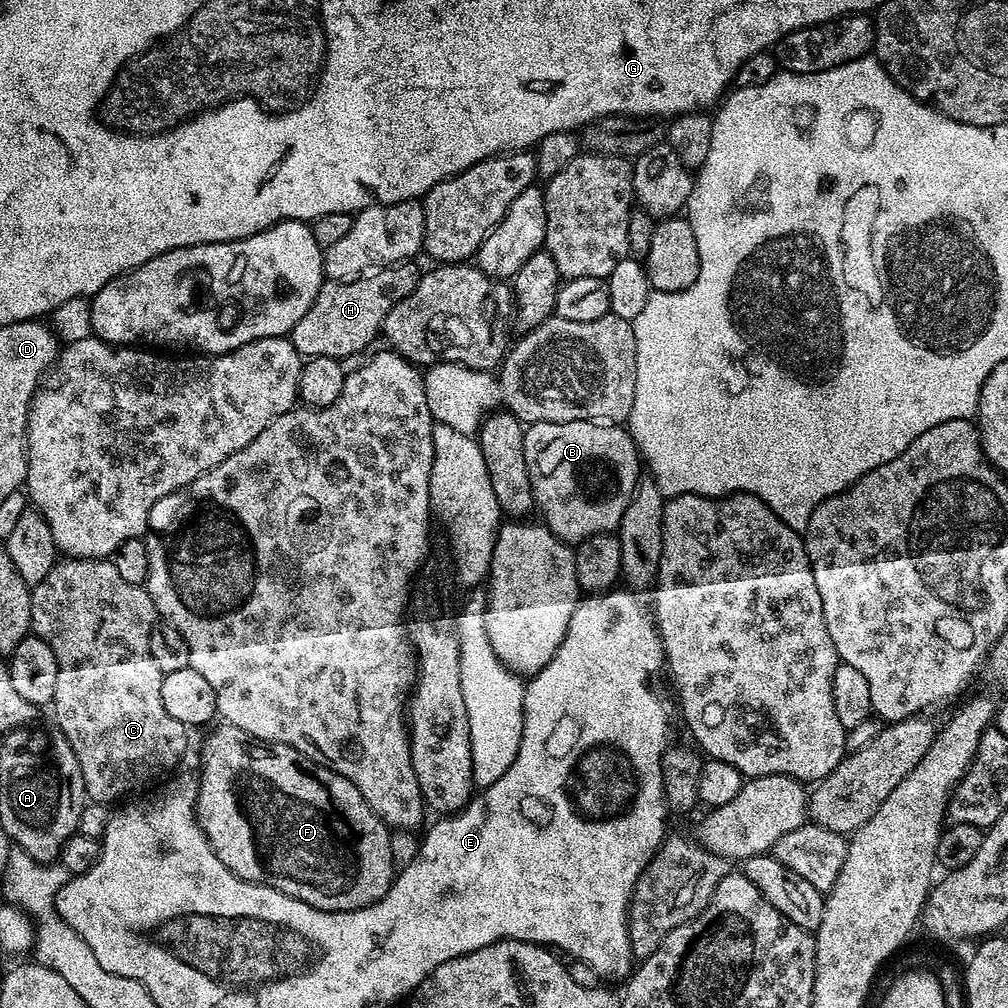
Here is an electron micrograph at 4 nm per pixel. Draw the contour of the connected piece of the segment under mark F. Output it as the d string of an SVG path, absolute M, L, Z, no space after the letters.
M221 723L219 727L211 729L213 732L209 734L208 741L204 744L204 753L200 756L200 772L198 771L200 789L196 799L196 820L206 834L216 857L238 878L249 880L251 884L265 884L268 888L298 898L318 910L349 912L350 910L358 910L371 904L377 904L386 894L386 890L390 890L397 873L390 850L392 832L388 825L378 818L378 814L374 814L374 810L366 802L366 798L362 798L358 786L354 786L354 782L342 778L342 774L332 772L323 764L316 764L313 760L307 760L303 754L290 746L267 744L265 740L256 740L253 736L248 736L242 730L238 730L232 724Z

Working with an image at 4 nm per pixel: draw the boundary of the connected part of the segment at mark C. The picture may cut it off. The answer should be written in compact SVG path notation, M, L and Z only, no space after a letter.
M60 558L50 574L34 585L31 594L32 632L54 650L58 662L58 682L54 685L50 711L56 715L55 727L70 742L78 758L87 799L111 805L112 800L123 801L127 792L171 773L188 748L189 729L178 718L170 718L162 702L165 672L158 670L150 655L150 630L158 617L147 587L125 582L111 559Z

